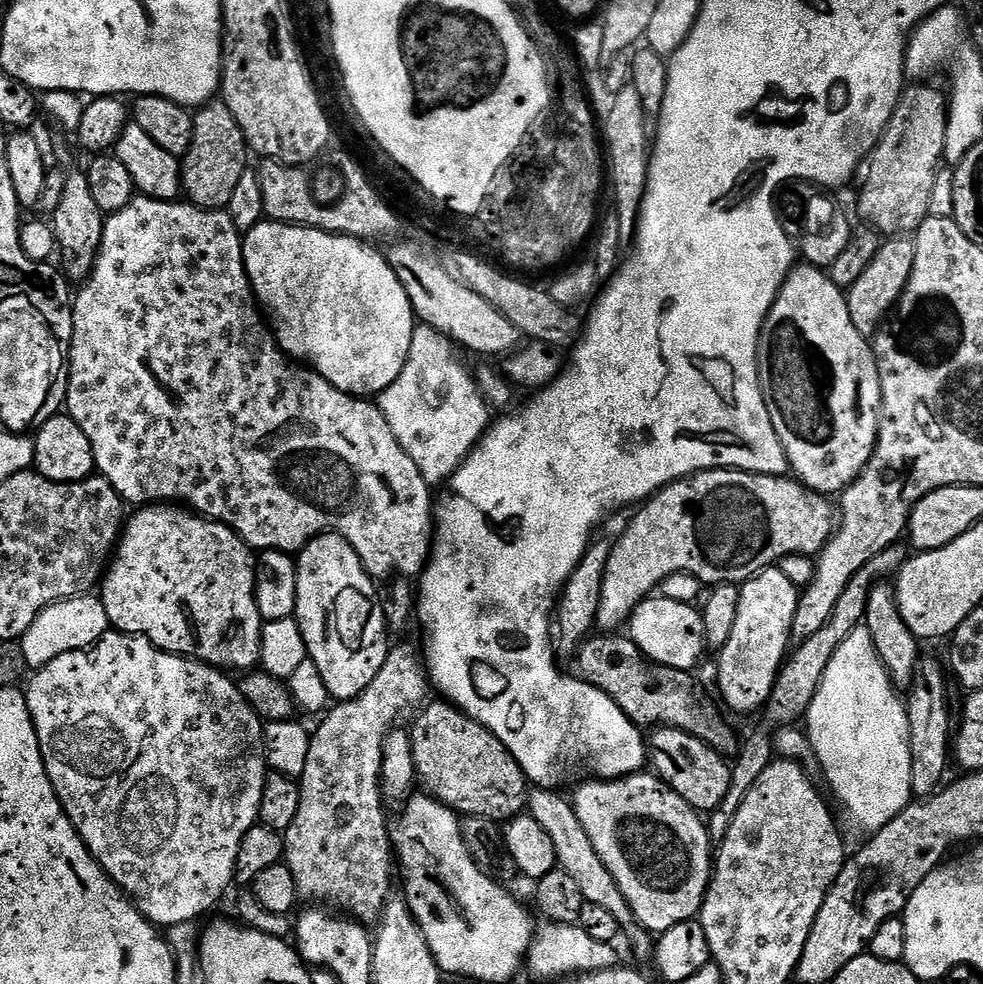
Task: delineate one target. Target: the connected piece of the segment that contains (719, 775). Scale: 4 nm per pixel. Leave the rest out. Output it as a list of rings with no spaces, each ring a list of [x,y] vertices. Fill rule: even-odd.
[[[659,727],[655,729],[646,740],[646,756],[650,764],[656,767],[653,768],[655,775],[659,776],[665,784],[671,786],[690,807],[695,808],[701,814],[713,812],[722,800],[726,798],[726,790],[730,790],[732,770],[729,761],[712,749],[709,744],[694,738],[688,732],[683,732],[677,728]]]

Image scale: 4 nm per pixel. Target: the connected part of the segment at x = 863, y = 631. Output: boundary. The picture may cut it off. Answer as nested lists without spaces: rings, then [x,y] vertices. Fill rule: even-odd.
[[[861,626],[854,629],[850,638],[846,638],[846,642],[838,646],[834,658],[830,658],[830,666],[826,666],[826,674],[822,674],[822,682],[814,694],[814,702],[810,702],[807,724],[806,735],[812,753],[816,756],[816,764],[824,771],[837,802],[844,807],[844,812],[852,819],[854,827],[861,828],[867,834],[875,834],[907,804],[913,803],[908,710],[901,693],[880,661],[868,628]]]

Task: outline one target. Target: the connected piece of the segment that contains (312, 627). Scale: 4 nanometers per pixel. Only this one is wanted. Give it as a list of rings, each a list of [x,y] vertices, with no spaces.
[[[324,532],[315,536],[300,549],[296,560],[296,577],[298,594],[294,616],[300,621],[308,659],[313,660],[318,666],[318,674],[322,674],[322,682],[326,682],[326,690],[333,701],[354,700],[374,682],[378,670],[382,670],[382,662],[386,662],[390,651],[390,625],[388,617],[384,614],[382,596],[378,588],[376,592],[377,581],[369,576],[362,566],[354,546],[350,546],[350,542],[346,542],[346,538],[342,538],[336,532]]]

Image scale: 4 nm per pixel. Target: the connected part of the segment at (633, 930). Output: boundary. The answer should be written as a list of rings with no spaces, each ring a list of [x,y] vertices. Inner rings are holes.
[[[533,787],[528,794],[527,807],[527,811],[538,822],[538,826],[542,826],[546,834],[550,834],[550,842],[554,842],[557,865],[563,868],[566,874],[570,874],[570,878],[578,881],[578,887],[581,888],[587,903],[610,910],[610,914],[618,918],[621,926],[627,926],[626,936],[628,932],[629,938],[632,939],[632,948],[638,955],[651,957],[654,952],[653,937],[648,929],[641,928],[637,923],[636,916],[626,902],[618,882],[614,882],[614,874],[610,874],[610,870],[606,870],[606,862],[598,858],[598,850],[594,850],[594,842],[590,842],[590,834],[586,834],[582,822],[578,822],[573,801],[560,795],[564,794],[550,788]]]

